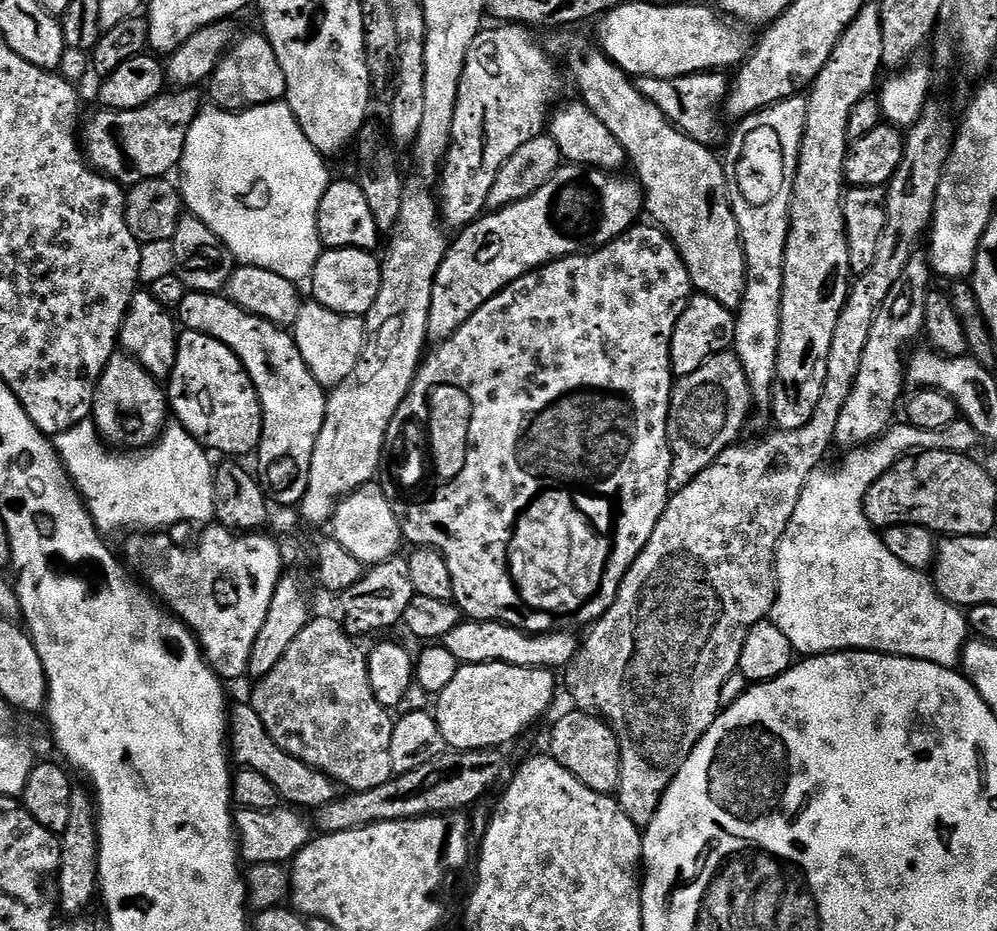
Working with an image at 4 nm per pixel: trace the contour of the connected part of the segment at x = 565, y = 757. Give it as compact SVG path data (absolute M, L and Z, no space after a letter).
M571 711L553 726L547 751L590 790L615 793L620 787L620 747L611 723L607 719L597 718L591 712Z

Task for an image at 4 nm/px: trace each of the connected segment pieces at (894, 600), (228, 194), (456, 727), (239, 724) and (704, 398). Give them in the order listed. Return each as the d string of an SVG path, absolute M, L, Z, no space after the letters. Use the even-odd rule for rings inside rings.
M963 418L950 422L946 430L918 430L910 423L896 422L879 440L845 451L844 461L837 468L825 467L810 474L806 486L802 486L802 498L798 498L798 506L794 506L794 518L790 518L776 547L776 601L772 604L770 619L790 638L793 653L807 658L828 652L884 652L887 656L925 660L951 669L961 663L964 645L970 639L965 613L949 600L942 599L921 573L902 566L902 562L886 550L883 535L866 518L864 499L870 486L906 456L921 452L972 454L981 444L974 426Z
M287 103L263 104L245 112L225 112L215 106L209 109L194 118L190 134L186 134L184 157L179 166L179 171L184 172L183 207L206 222L241 265L274 270L274 274L297 282L307 281L322 251L318 206L330 183L325 157L310 146L310 138L302 134L302 126L298 126Z
M502 662L460 664L450 686L446 686L446 690L435 697L434 715L438 730L442 730L445 745L457 752L473 752L483 748L503 749L503 744L518 739L551 706L556 696L556 680L552 676L555 675L546 668L523 668Z
M244 702L231 709L230 719L228 722L228 744L230 745L230 756L241 769L249 768L254 770L254 774L263 774L270 783L273 784L274 790L278 790L281 801L285 805L291 806L297 810L315 810L334 802L338 798L338 785L335 780L329 779L328 776L319 772L316 768L306 766L298 758L286 754L274 738L262 726L262 718L251 706L251 703Z
M731 350L710 358L701 368L694 370L694 374L679 377L672 389L668 415L668 445L672 451L669 489L672 492L682 490L687 484L694 482L694 478L698 478L698 474L702 474L702 470L706 470L706 466L710 466L714 458L718 458L718 454L733 447L733 444L741 439L740 431L743 430L751 412L754 412L752 391L742 370L742 362L738 362L736 353Z

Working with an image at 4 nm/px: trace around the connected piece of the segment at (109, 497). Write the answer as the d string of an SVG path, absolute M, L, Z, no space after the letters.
M91 419L78 422L78 426L58 434L54 437L54 443L56 452L64 463L64 469L68 471L68 476L80 495L84 497L88 513L92 515L92 520L101 533L156 534L161 530L168 530L171 524L204 526L216 515L212 485L214 464L208 461L209 453L204 445L197 442L181 424L169 423L155 444L129 452L113 450L105 444Z

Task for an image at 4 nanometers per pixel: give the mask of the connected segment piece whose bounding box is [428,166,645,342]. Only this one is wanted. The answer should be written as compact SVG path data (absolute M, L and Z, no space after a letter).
M561 166L554 174L554 178L550 178L550 182L546 182L546 186L542 186L542 190L534 190L534 194L530 198L522 198L522 202L514 202L497 212L488 212L481 215L480 219L475 220L473 224L469 224L467 228L457 235L460 236L457 240L453 239L451 241L448 253L444 256L442 266L434 278L434 294L430 298L430 318L428 319L429 341L449 340L487 300L494 298L506 285L513 284L518 278L525 276L527 272L533 272L535 268L543 268L544 265L550 264L554 260L565 260L568 256L578 256L585 252L591 252L604 244L608 244L611 240L615 240L616 237L621 236L629 228L633 227L641 219L641 217L639 218L640 212L642 216L644 211L644 194L635 179L629 178L627 180L624 174L609 174L601 172L598 168Z

